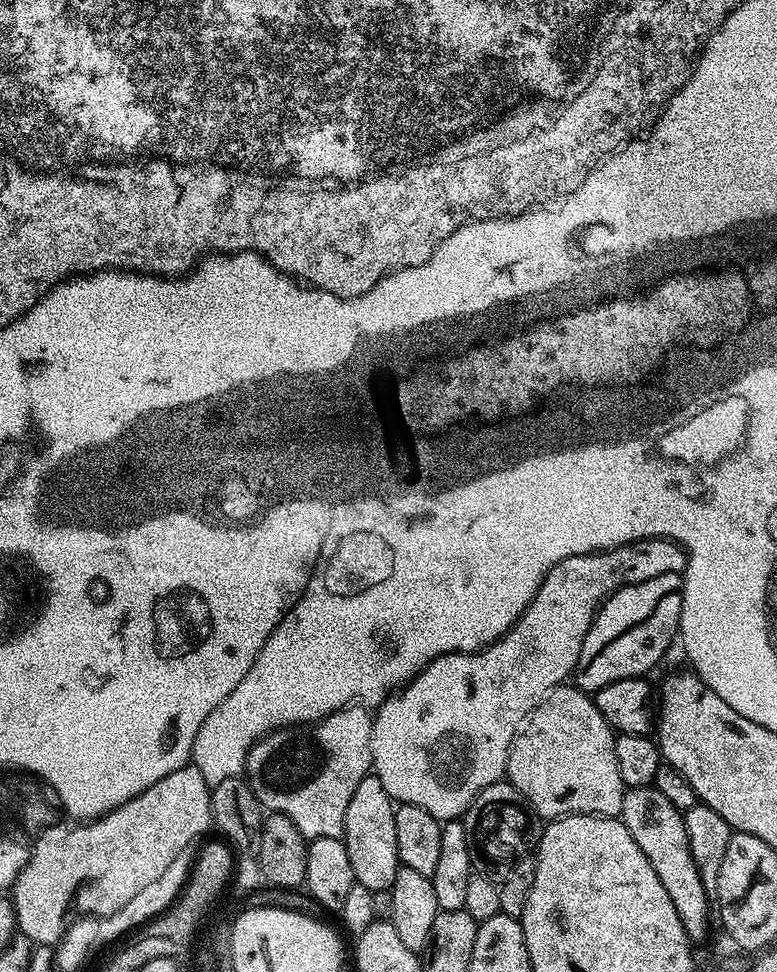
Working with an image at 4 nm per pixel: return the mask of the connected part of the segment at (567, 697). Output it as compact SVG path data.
M565 682L541 702L524 721L508 751L507 783L513 784L536 811L537 817L551 822L561 816L619 817L626 785L618 774L618 754L614 754L617 733L602 718L595 699L589 693Z

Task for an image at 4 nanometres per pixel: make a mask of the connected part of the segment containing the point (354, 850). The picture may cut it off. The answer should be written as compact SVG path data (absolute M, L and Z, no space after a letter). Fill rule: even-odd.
M369 774L362 778L362 782L358 782L358 787L350 798L350 806L346 806L342 837L346 854L350 854L350 866L354 869L357 884L366 886L366 890L373 894L387 893L402 867L398 858L398 837L394 830L396 810L397 805L390 798L390 794L386 794L386 786L382 786L375 774Z

